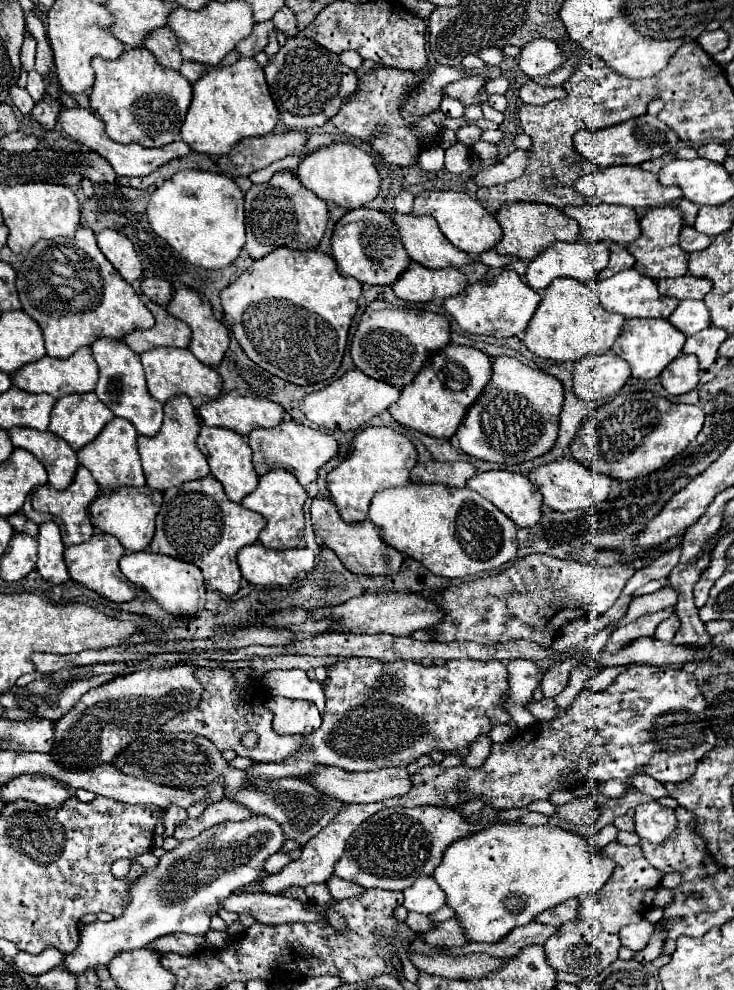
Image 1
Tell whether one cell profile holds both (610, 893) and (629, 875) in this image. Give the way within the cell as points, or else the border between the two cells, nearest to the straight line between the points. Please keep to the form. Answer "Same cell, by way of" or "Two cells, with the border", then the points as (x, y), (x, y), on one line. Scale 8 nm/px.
Same cell, by way of (623, 885)

